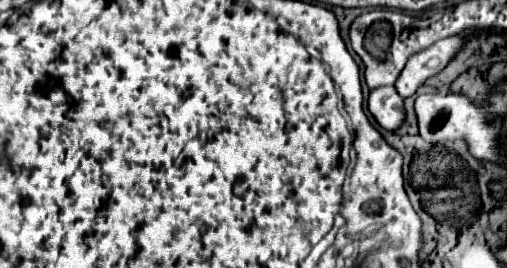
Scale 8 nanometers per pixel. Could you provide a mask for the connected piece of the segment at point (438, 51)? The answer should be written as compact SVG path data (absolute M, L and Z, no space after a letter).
M454 35L442 41L436 41L436 45L430 45L426 49L422 49L422 53L414 53L406 67L402 69L400 77L396 79L394 87L398 91L398 95L402 97L410 97L416 93L416 89L432 75L440 73L440 69L446 67L446 63L450 61L450 57L462 47L462 37Z

